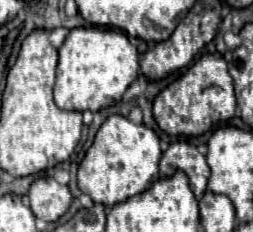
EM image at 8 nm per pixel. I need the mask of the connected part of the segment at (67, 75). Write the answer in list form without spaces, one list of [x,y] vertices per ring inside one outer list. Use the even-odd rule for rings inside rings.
[[[75,27],[59,47],[55,103],[61,109],[99,111],[121,101],[127,87],[139,77],[139,53],[119,29]]]

